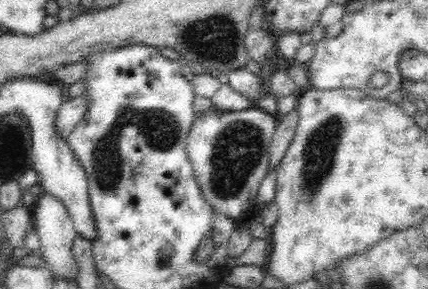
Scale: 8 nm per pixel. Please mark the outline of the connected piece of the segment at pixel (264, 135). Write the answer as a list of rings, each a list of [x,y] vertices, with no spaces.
[[[262,108],[243,111],[209,111],[196,115],[186,142],[186,152],[203,198],[215,214],[231,218],[237,225],[250,219],[257,206],[258,191],[269,170],[269,146],[275,117]]]

